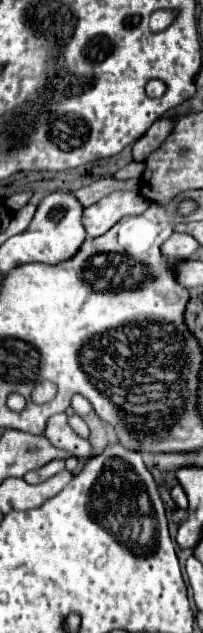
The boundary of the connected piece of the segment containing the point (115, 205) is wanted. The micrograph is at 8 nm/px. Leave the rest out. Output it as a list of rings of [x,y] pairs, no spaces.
[[[111,193],[83,211],[83,225],[89,237],[107,233],[121,217],[143,215],[149,201],[141,193]]]

